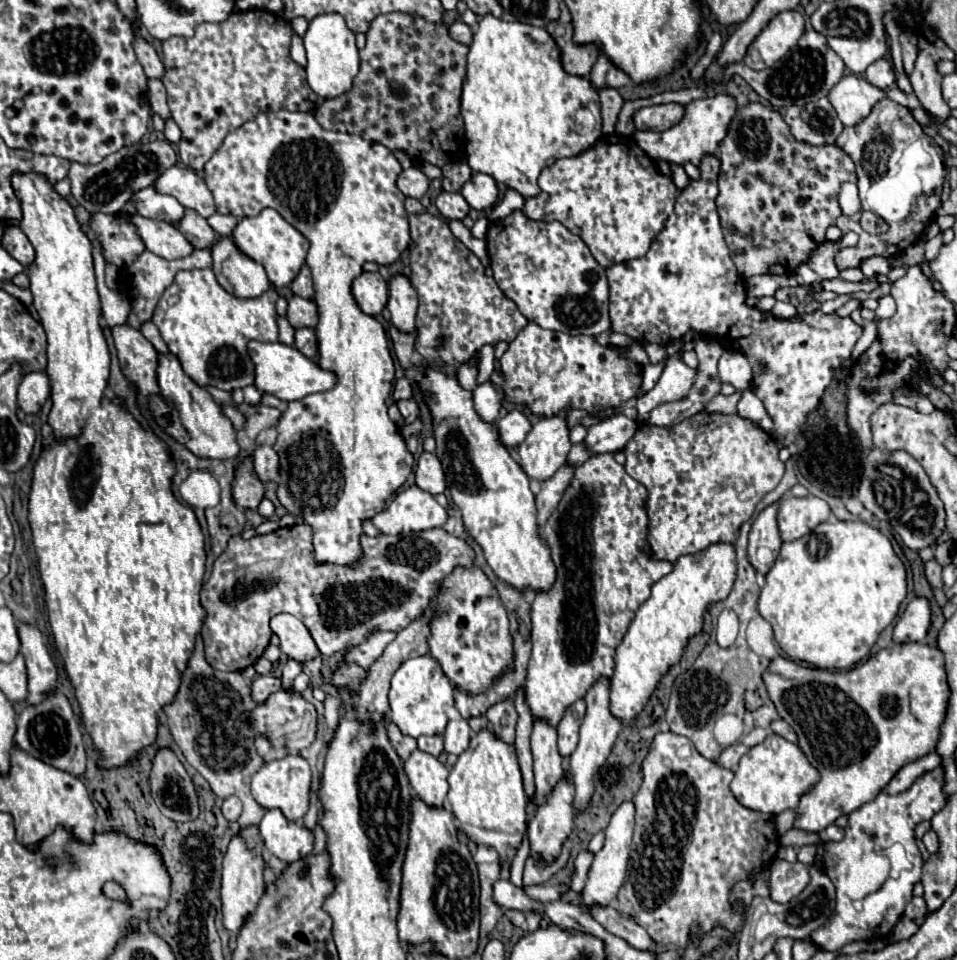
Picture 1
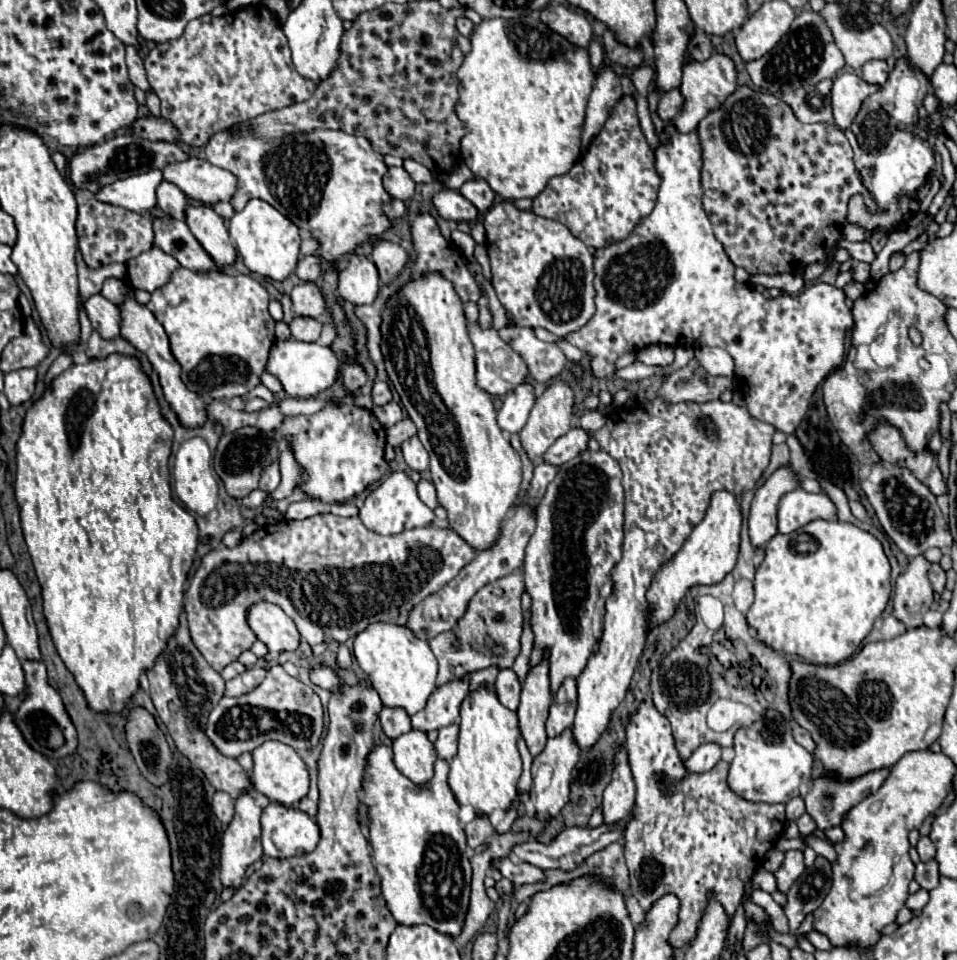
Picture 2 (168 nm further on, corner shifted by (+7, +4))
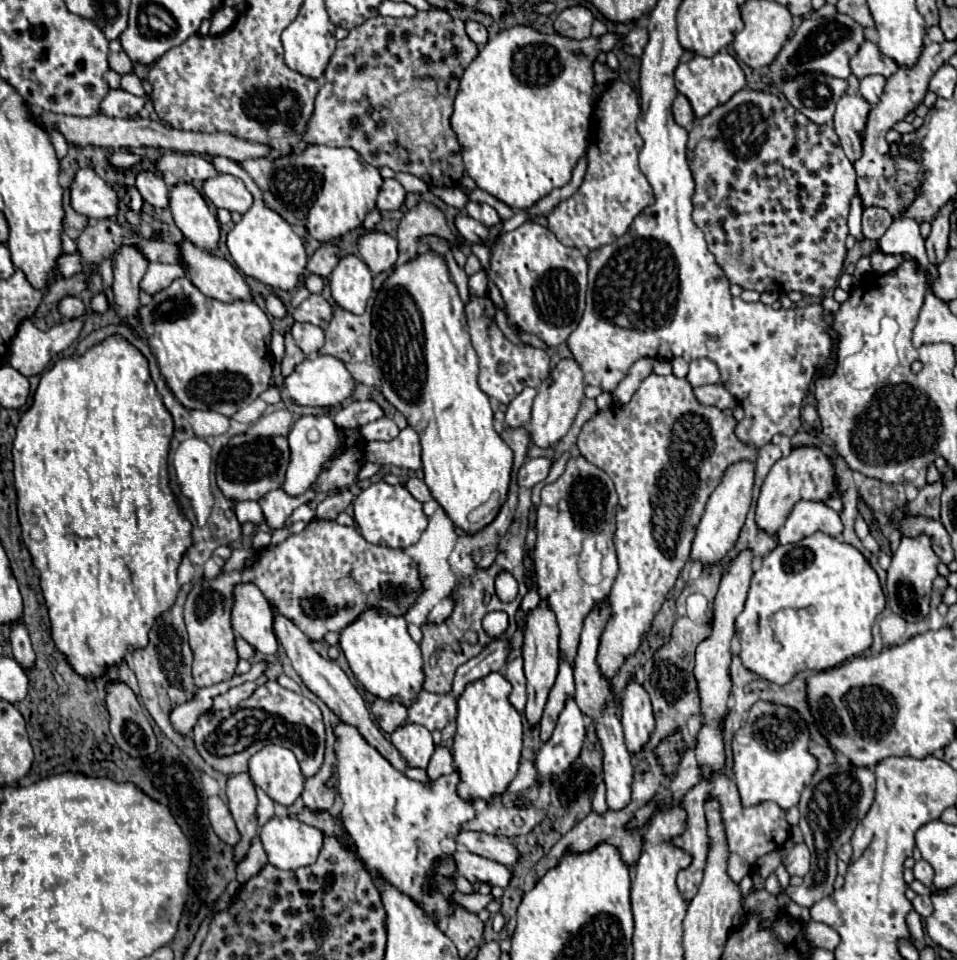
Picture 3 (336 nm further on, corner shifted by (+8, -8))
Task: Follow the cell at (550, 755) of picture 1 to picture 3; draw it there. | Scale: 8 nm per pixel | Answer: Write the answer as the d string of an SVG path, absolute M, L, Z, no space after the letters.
M540 600L540 604L528 612L526 618L526 634L524 634L524 646L522 646L522 656L524 656L524 674L528 680L528 704L524 708L524 714L532 726L540 722L540 714L544 710L544 702L548 700L548 690L552 690L558 674L558 636L560 628L556 624L556 616L550 610L546 600Z

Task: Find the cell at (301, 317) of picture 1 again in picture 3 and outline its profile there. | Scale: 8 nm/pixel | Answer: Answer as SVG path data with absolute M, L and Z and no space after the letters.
M310 294L296 310L294 310L294 320L296 322L308 322L320 328L328 328L330 318L332 318L332 306L322 294Z

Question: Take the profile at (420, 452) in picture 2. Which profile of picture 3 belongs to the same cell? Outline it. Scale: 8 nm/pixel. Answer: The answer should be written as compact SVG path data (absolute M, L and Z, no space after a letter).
M406 426L392 442L368 442L364 446L364 458L366 462L374 462L378 466L394 464L408 470L420 470L418 434L412 426Z

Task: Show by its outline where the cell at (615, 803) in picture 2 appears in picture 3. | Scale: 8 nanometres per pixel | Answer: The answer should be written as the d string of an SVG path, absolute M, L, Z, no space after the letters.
M604 600L602 604L596 604L592 608L592 612L584 620L584 630L582 630L582 636L580 636L578 654L574 658L574 682L576 682L574 700L576 700L578 708L582 710L582 714L590 716L592 722L596 724L596 734L598 734L598 740L600 740L602 752L604 752L602 764L604 764L604 782L606 782L608 808L620 810L620 808L624 808L630 802L630 784L632 784L632 772L634 772L634 768L632 768L632 754L624 746L622 724L620 724L620 718L616 716L616 696L612 692L610 680L606 680L602 676L602 672L598 670L598 664L596 664L600 638L602 638L602 632L606 628L610 616L612 616L610 602Z

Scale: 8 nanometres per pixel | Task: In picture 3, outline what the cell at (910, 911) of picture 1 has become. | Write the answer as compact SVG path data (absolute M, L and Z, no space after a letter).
M916 896L916 898L912 900L912 906L914 906L914 910L916 910L920 916L924 916L924 918L928 918L928 916L932 914L930 896Z

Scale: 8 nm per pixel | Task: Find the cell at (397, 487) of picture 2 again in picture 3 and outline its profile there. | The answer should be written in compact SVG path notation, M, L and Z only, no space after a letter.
M374 482L364 488L352 502L354 520L360 528L360 534L370 544L380 544L388 548L408 548L416 544L422 532L428 526L428 518L422 510L422 502L418 502L404 486L390 486L384 482Z

